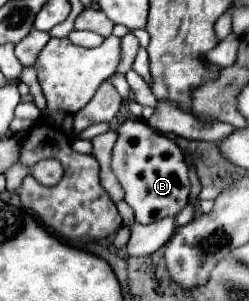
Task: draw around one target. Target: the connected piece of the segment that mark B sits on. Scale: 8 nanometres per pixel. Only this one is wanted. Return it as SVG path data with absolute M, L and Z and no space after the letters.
M128 117L122 121L110 165L126 191L126 203L136 213L136 223L148 225L156 217L176 217L176 213L186 207L190 181L182 151L172 139L152 129L144 119Z

